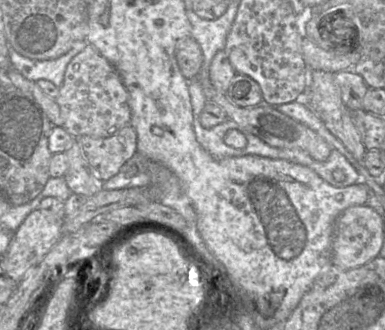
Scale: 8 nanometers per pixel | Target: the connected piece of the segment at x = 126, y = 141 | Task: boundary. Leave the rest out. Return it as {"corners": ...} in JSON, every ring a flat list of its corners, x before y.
{"corners":[[131,125,106,138,81,136,75,139,88,163,103,182,118,174,137,151,137,134]]}

